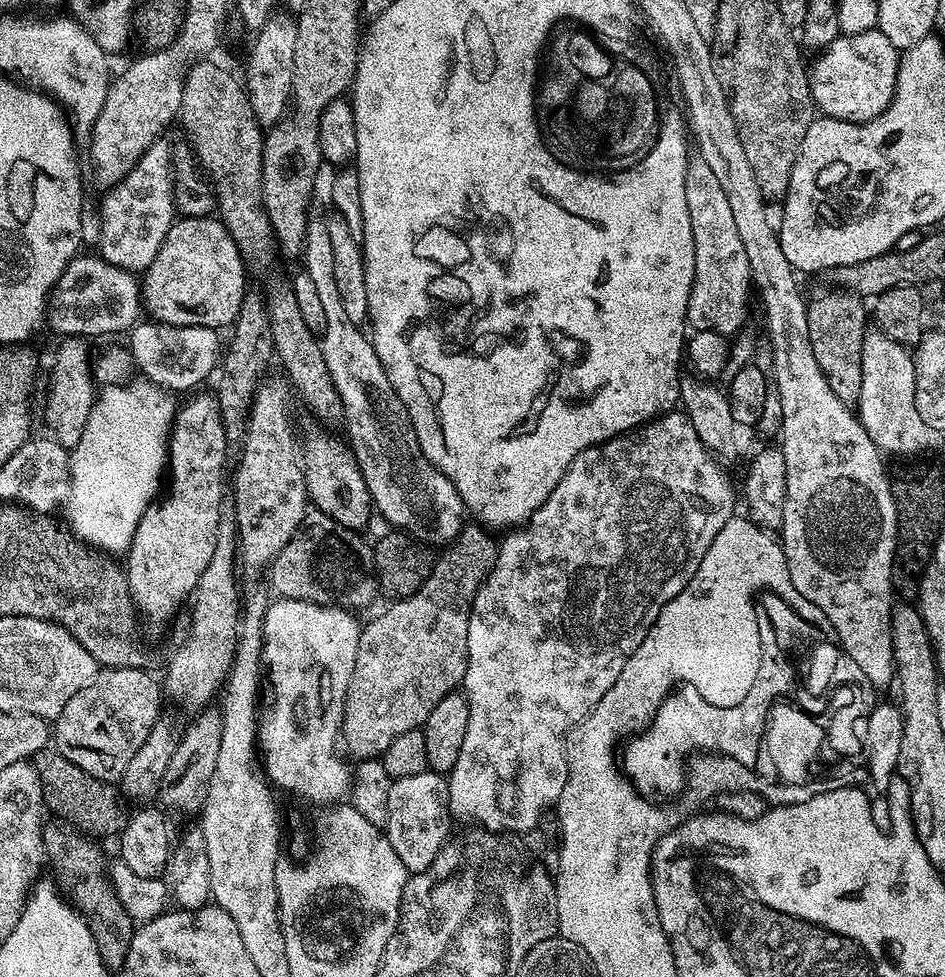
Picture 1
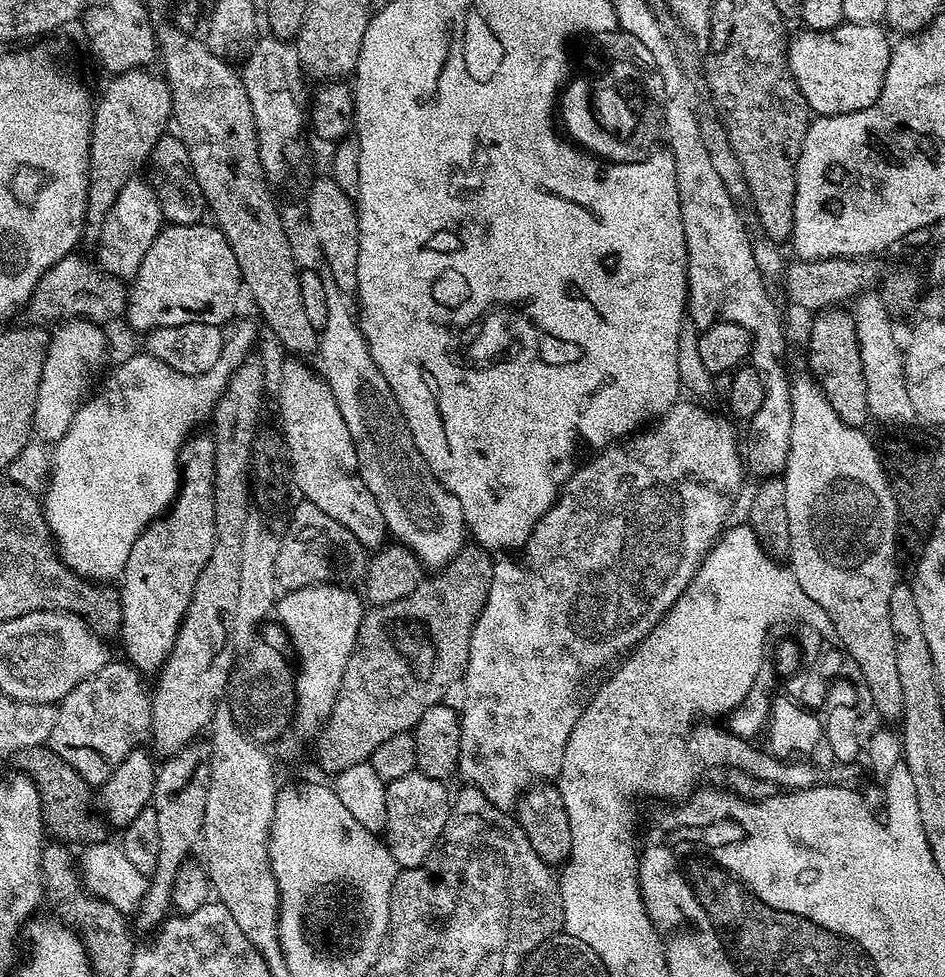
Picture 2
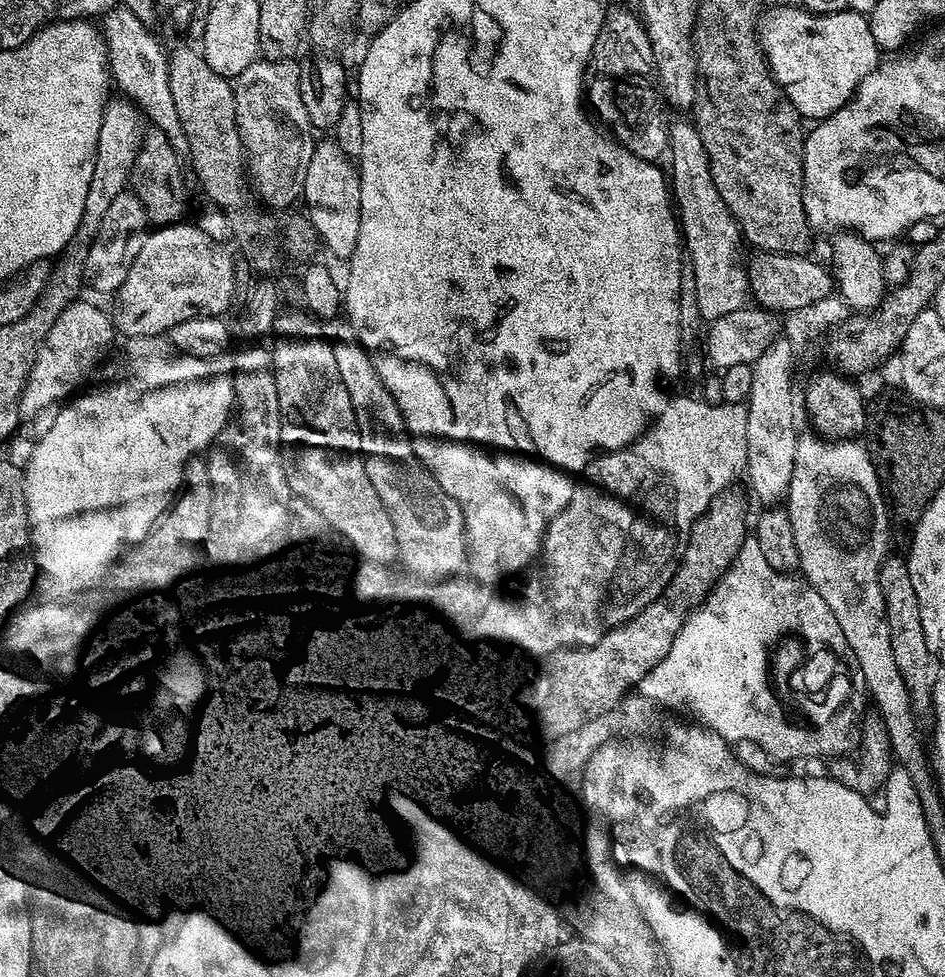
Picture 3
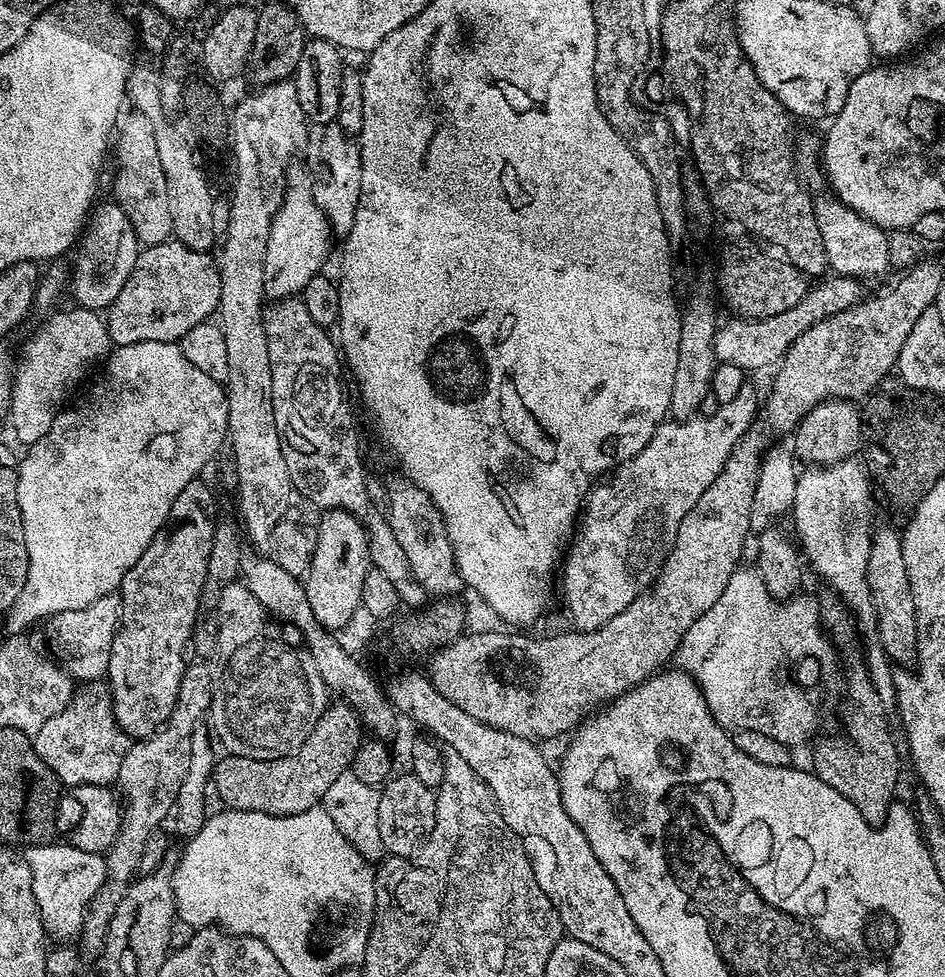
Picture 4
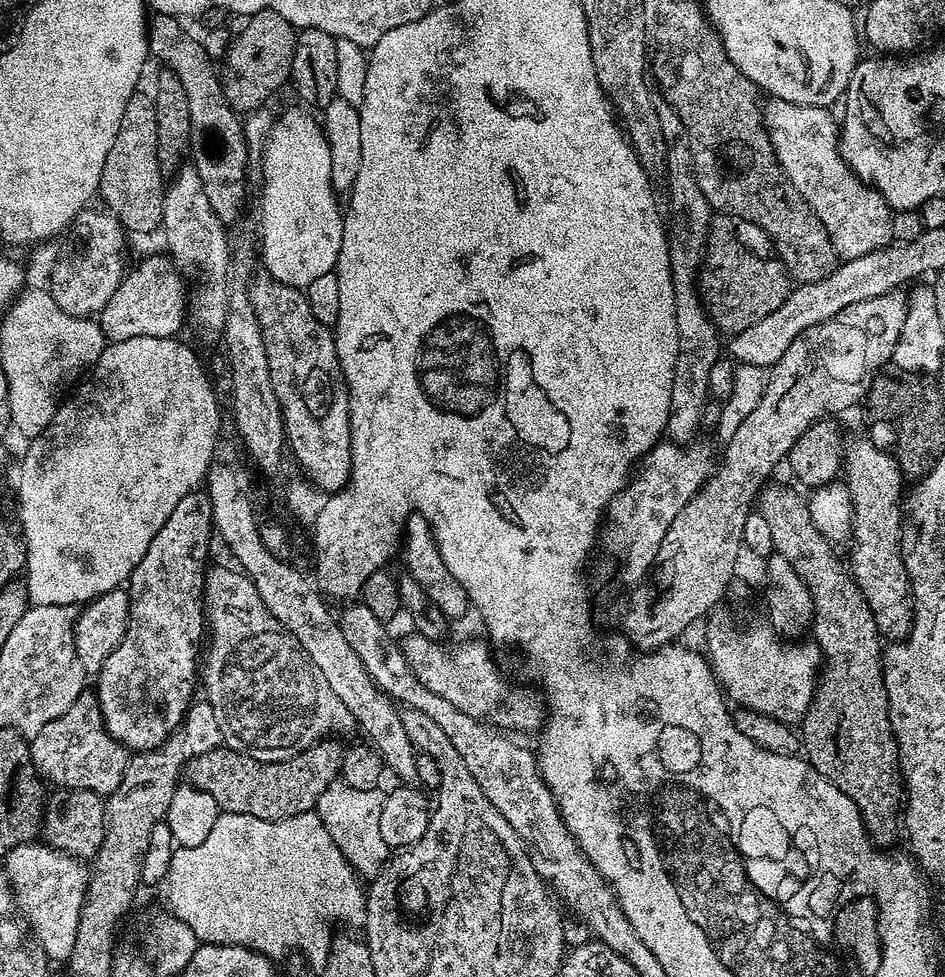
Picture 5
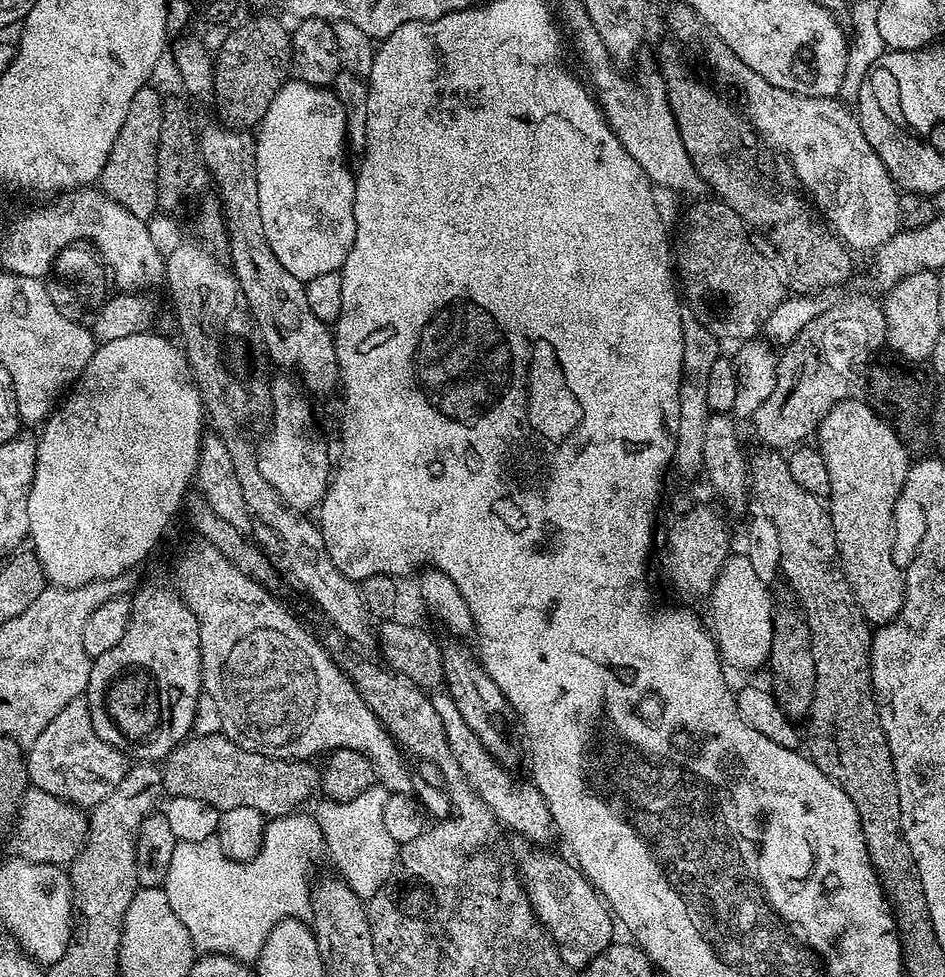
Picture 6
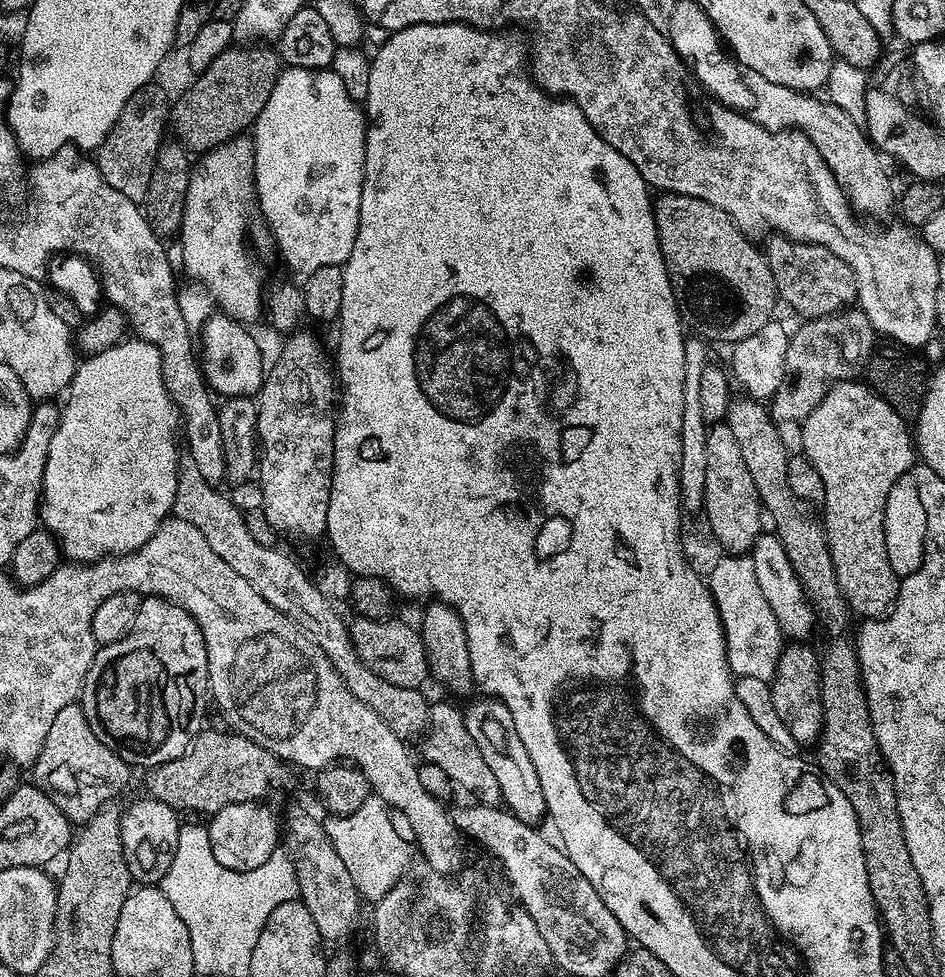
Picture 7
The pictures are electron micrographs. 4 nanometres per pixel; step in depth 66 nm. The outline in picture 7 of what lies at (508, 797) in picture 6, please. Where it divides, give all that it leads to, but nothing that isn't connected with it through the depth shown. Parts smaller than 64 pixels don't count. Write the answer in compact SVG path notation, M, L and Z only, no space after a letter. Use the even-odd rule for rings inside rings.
M433 703L428 709L428 726L422 743L423 759L434 766L442 766L457 789L465 788L470 795L476 796L472 798L482 804L501 803L498 778L494 778L490 766L486 766L486 761L482 759L482 750L478 750L474 738L470 738L470 730L466 730L464 714L459 707Z

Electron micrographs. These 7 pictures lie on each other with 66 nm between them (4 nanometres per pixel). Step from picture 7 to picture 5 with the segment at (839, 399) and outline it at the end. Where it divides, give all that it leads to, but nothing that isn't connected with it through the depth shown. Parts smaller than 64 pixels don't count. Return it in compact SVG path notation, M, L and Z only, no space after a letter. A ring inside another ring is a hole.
M871 438L863 439L849 439L842 453L842 476L848 485L848 493L852 499L851 539L856 540L856 545L852 548L850 571L874 614L874 622L881 637L888 642L899 642L908 639L908 632L912 628L912 597L908 583L908 566L902 548L900 552L900 480L902 481L902 473L892 453L884 451Z

